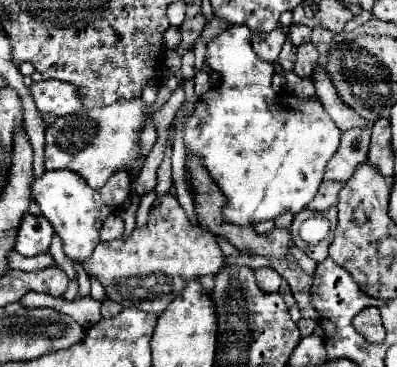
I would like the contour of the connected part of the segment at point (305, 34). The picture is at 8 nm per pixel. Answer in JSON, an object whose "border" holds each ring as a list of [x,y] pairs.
{"border":[[[289,26],[289,38],[295,46],[301,46],[303,42],[309,42],[311,40],[311,28],[309,26]]]}

